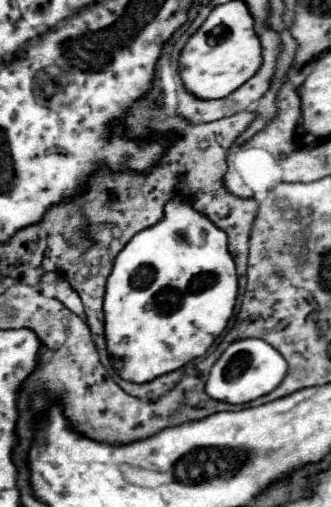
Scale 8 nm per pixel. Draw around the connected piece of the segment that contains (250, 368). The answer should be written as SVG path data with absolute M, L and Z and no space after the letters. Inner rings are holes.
M241 339L233 341L225 353L217 359L217 363L211 367L211 375L207 379L205 391L209 397L225 403L249 403L259 399L261 395L271 393L285 377L287 373L287 361L283 355L273 349L263 339Z

